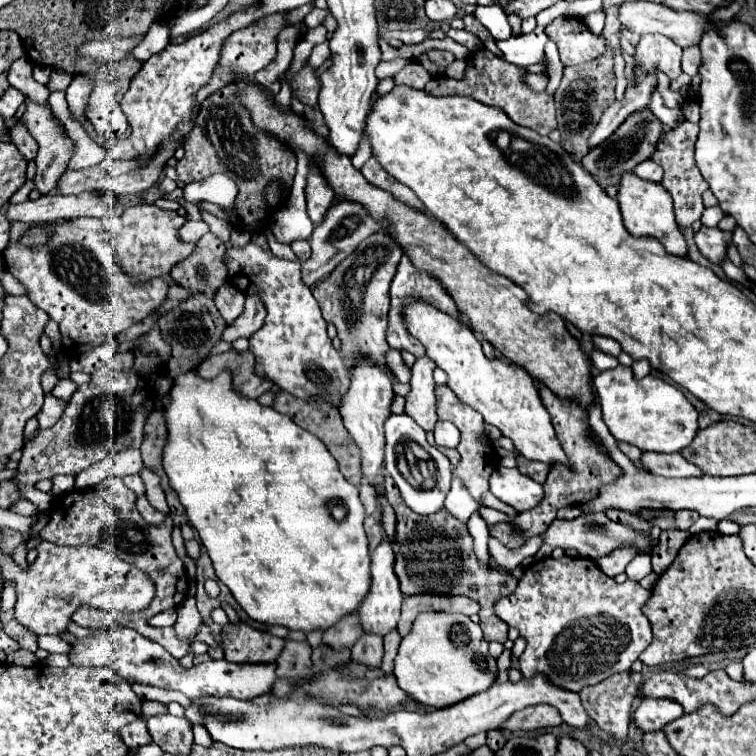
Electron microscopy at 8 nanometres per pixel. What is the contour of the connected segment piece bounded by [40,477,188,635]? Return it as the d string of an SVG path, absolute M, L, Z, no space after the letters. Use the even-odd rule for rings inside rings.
M108 477L100 481L96 487L92 487L90 491L70 491L66 495L58 495L52 503L62 503L62 519L58 515L50 515L50 521L40 531L40 537L64 547L94 545L118 555L120 559L144 571L156 587L156 595L146 609L134 611L134 613L110 613L110 619L106 619L104 611L82 605L76 609L72 619L82 627L100 627L100 625L120 623L120 625L128 625L136 629L142 635L148 635L152 629L152 625L148 625L150 617L154 617L156 613L164 609L178 607L184 601L186 589L188 589L188 577L186 577L184 563L182 559L178 559L172 545L172 521L162 525L144 523L144 519L140 517L136 509L136 495L132 497L130 495L132 491L118 477Z

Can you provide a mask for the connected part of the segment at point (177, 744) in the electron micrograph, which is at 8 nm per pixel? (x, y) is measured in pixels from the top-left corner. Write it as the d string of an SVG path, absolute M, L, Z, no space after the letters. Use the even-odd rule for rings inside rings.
M170 713L148 717L148 731L152 735L152 741L160 745L162 751L168 751L172 755L188 755L190 747L194 743L192 725L188 719L172 717Z

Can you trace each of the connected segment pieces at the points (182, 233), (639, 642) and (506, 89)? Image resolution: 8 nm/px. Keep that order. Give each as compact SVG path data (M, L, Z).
M186 221L178 231L178 239L182 243L196 243L204 233L208 233L208 225L204 221Z
M568 555L560 559L546 557L524 569L524 575L512 595L496 601L496 615L510 627L516 627L520 637L526 639L526 649L520 655L518 667L522 675L544 671L556 685L578 693L582 687L596 685L616 671L628 671L638 655L650 645L652 625L642 611L650 597L652 591L644 589L636 581L616 583L612 577L604 575L592 559Z
M478 49L476 53L472 53L468 57L462 79L434 75L428 81L426 91L432 95L466 95L472 99L480 99L480 103L500 107L514 123L518 123L522 127L530 127L530 129L538 131L540 135L550 135L550 131L556 129L554 97L548 95L546 91L542 91L542 93L532 91L524 79L526 79L524 67L508 63L508 61L500 61L488 49Z

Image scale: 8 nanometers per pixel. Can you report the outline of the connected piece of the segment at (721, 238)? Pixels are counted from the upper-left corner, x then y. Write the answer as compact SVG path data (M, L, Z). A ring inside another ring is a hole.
M702 227L694 237L700 253L714 265L722 265L728 259L728 245L732 243L732 233L718 227Z

